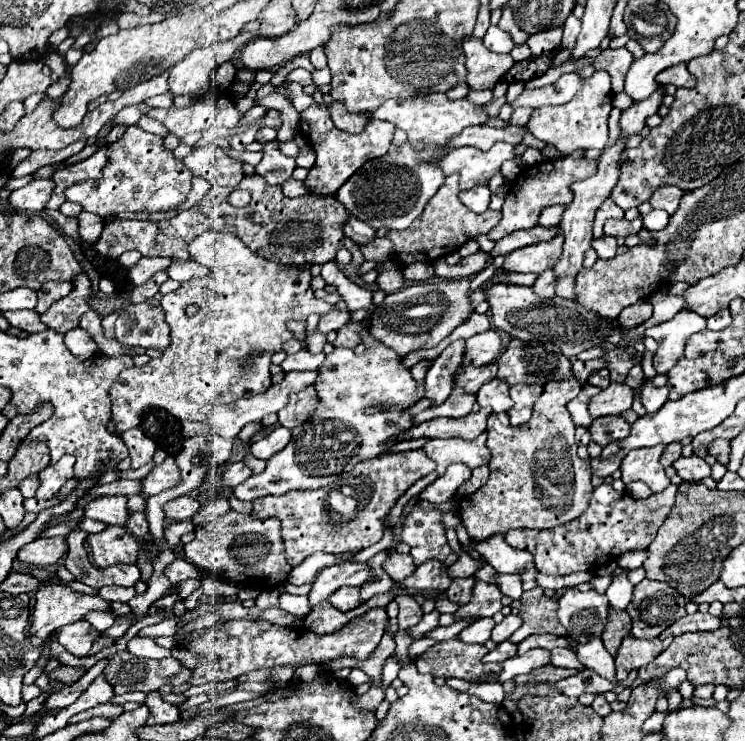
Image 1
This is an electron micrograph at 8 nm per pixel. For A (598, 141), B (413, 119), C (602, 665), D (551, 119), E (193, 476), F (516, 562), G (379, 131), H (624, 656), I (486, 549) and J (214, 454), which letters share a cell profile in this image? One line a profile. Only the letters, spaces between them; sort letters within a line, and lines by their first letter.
A D
B
C
E J
F I
G
H

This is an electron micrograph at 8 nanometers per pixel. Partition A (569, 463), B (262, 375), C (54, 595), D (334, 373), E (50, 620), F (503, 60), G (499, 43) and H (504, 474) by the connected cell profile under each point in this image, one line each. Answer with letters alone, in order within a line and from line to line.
A H
B
C E
D
F
G

